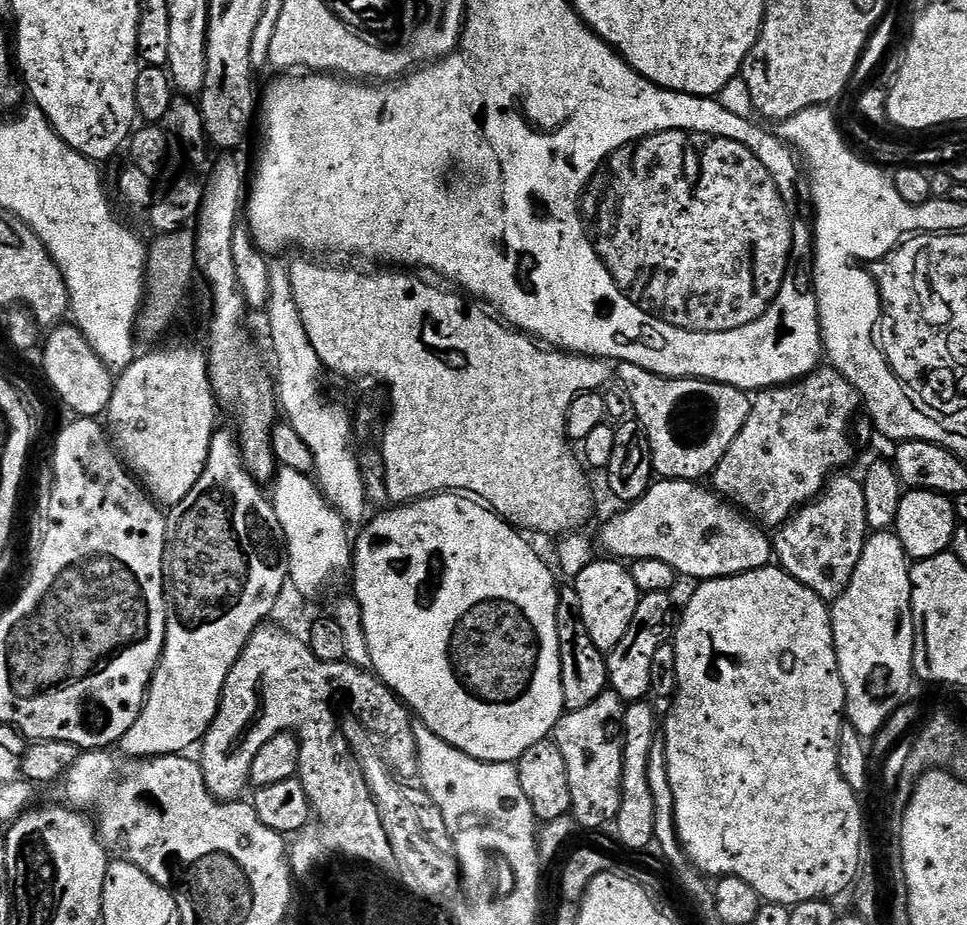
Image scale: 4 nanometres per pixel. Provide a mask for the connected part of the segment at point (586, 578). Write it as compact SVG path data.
M612 558L603 559L593 559L586 570L574 578L574 584L576 600L580 603L578 615L586 626L586 634L590 634L590 642L594 642L600 652L607 654L614 646L618 646L618 642L622 642L622 634L626 634L630 627L642 594L638 586L634 586L631 571L623 563Z

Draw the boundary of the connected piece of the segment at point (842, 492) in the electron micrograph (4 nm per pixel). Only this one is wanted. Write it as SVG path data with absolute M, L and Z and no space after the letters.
M836 474L831 477L825 483L824 491L816 497L815 500L804 505L803 508L796 509L779 528L775 529L774 532L774 560L779 567L783 568L784 571L789 572L795 580L802 582L802 586L806 586L810 590L814 590L814 594L818 594L821 600L825 602L835 602L839 596L846 589L848 589L848 583L850 578L854 574L854 570L858 566L858 562L862 558L862 550L864 549L864 542L870 535L870 529L868 526L868 519L866 518L866 494L864 493L864 485L859 479L856 480L852 476L840 476L844 474Z

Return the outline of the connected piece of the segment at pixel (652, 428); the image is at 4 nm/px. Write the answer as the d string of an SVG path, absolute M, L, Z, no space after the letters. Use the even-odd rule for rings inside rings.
M620 364L617 369L615 379L630 390L635 419L652 451L653 473L665 480L693 482L711 477L750 414L749 393L713 380L674 380L633 364Z

